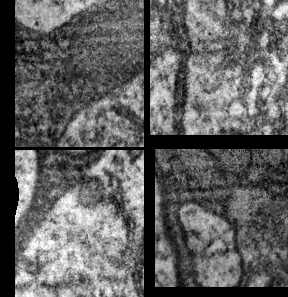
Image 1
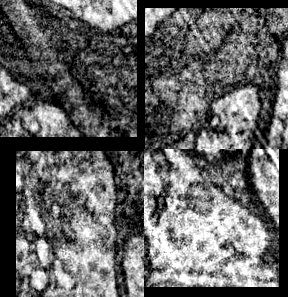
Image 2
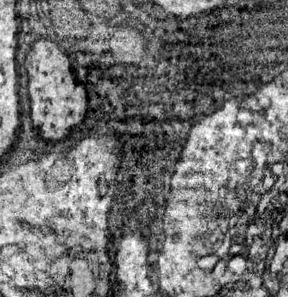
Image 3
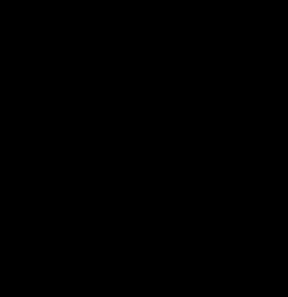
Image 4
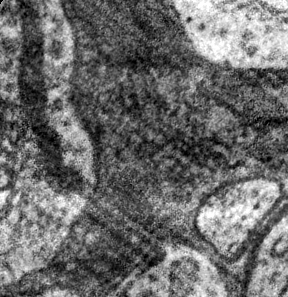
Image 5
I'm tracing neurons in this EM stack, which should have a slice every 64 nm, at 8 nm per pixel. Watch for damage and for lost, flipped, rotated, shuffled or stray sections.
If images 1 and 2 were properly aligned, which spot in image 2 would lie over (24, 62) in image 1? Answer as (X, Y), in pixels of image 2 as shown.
(121, 59)

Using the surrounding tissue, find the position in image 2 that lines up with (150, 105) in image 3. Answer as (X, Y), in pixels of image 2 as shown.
(125, 123)

